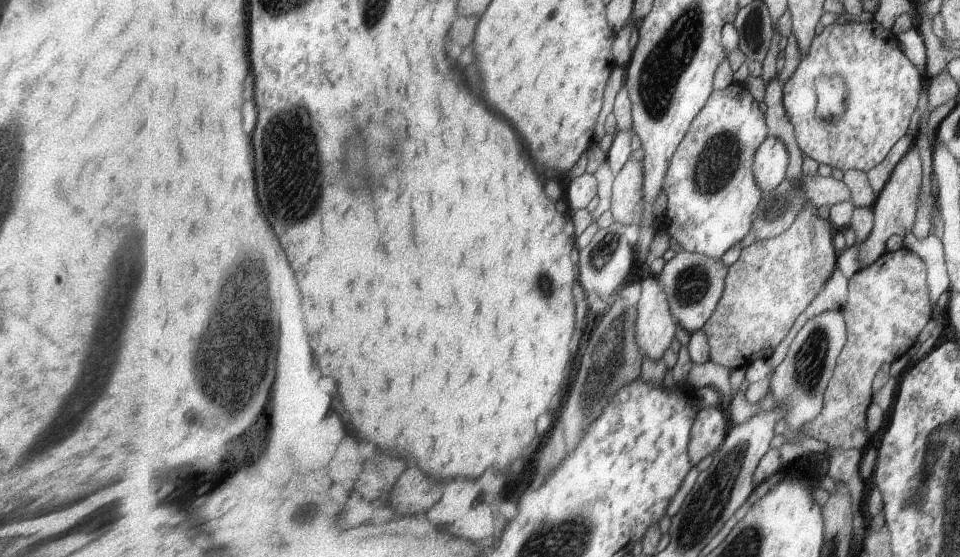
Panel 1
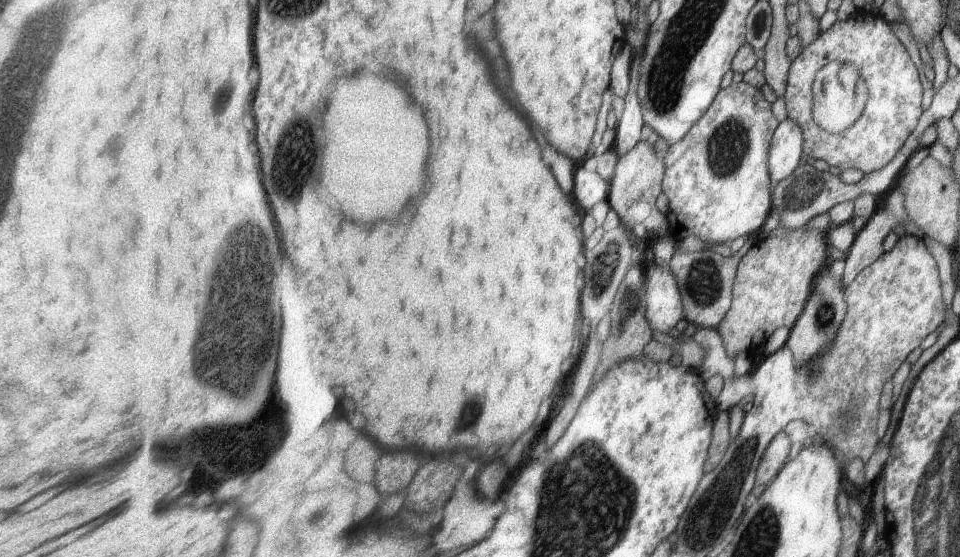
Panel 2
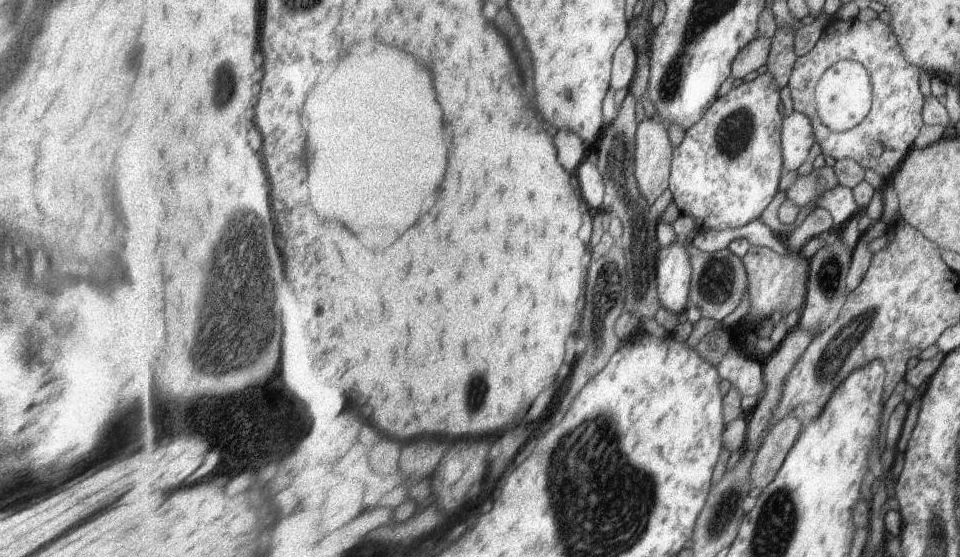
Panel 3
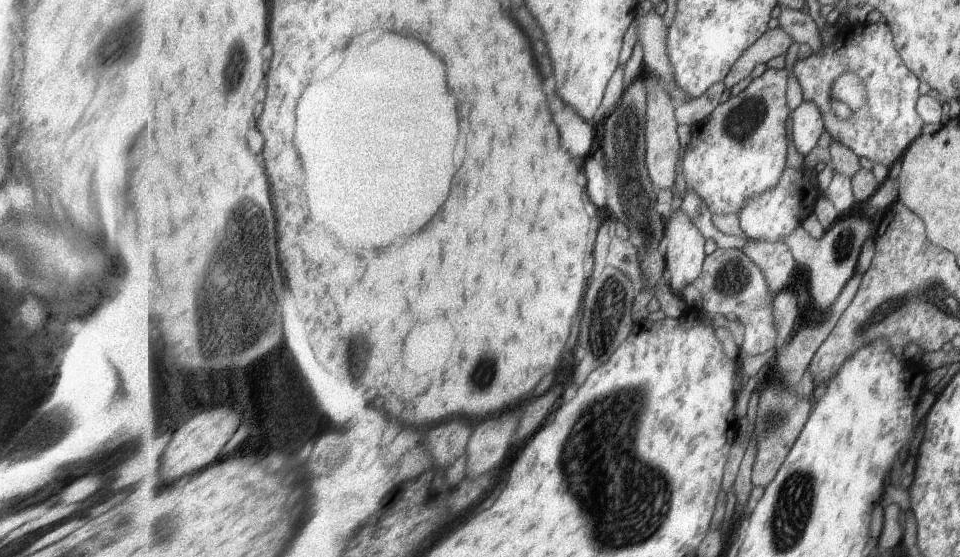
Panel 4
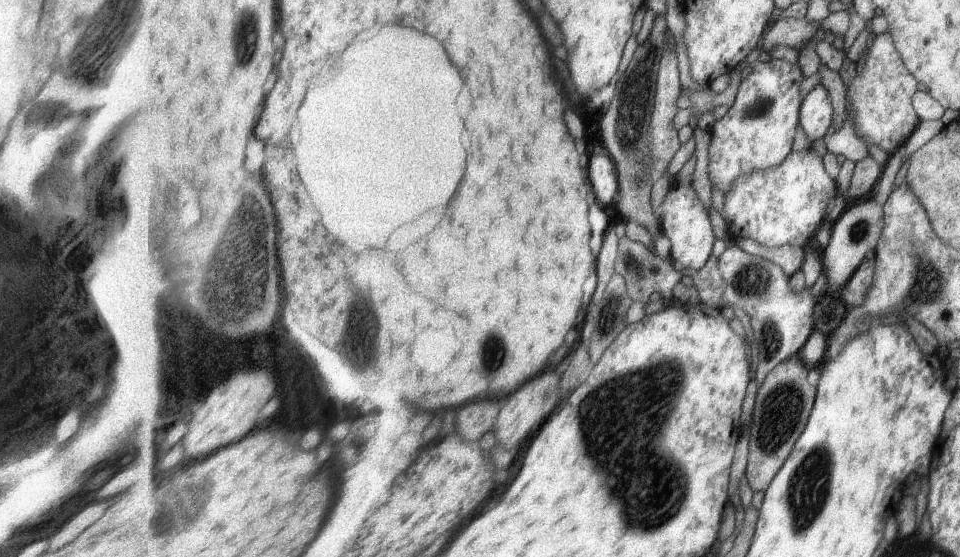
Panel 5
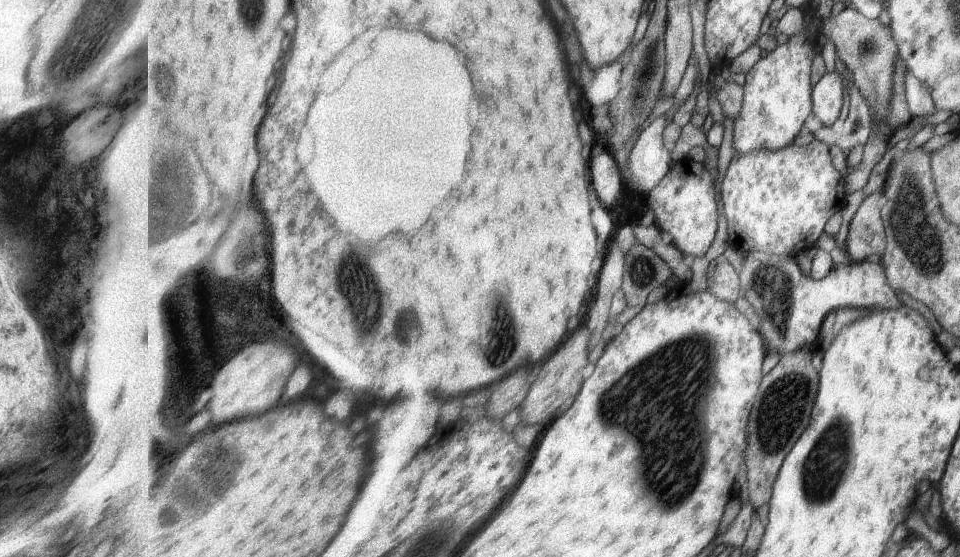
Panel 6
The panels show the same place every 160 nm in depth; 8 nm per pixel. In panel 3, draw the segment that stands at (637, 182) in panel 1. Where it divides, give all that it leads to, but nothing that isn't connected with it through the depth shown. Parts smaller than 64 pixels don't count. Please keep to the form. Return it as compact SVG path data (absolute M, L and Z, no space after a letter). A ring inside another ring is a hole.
M659 114L652 117L646 117L640 122L636 134L636 177L643 196L652 204L657 202L657 198L670 188L672 173L672 162L674 159L674 150L669 132L667 132L667 122L661 120Z

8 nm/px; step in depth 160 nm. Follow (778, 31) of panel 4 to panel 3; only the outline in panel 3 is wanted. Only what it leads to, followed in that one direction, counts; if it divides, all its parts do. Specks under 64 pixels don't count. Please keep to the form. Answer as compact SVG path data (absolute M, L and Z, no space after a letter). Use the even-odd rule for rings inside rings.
M758 37L752 40L735 59L732 64L732 77L745 78L753 70L759 70L768 61L773 38Z

